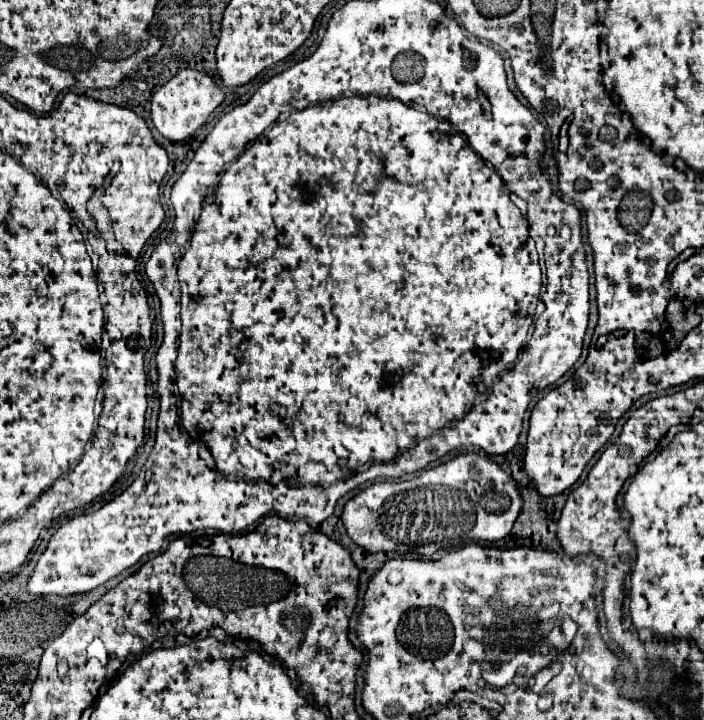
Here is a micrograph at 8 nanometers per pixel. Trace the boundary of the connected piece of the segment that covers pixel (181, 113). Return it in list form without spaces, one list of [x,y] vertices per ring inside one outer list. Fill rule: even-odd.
[[[181,70],[167,84],[163,84],[151,98],[151,120],[153,126],[171,142],[181,142],[189,138],[207,118],[209,114],[223,102],[225,94],[211,80],[211,76],[197,70]]]

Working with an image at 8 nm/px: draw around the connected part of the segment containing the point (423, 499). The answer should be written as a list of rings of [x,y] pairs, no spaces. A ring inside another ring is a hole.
[[[477,452],[455,456],[453,460],[425,470],[409,482],[377,482],[353,496],[341,514],[349,538],[367,552],[397,552],[433,558],[441,550],[463,548],[469,542],[497,542],[511,532],[513,522],[521,512],[521,498],[515,482],[495,462]]]

